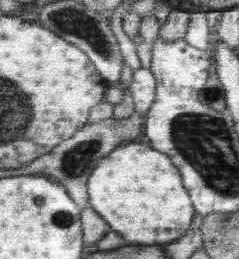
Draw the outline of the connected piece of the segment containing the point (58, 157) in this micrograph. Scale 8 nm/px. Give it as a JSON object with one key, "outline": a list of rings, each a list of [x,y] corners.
{"outline":[[[134,112],[129,118],[120,121],[111,117],[96,122],[94,125],[85,125],[72,137],[61,142],[50,153],[38,157],[37,160],[30,162],[24,168],[18,167],[18,172],[20,172],[20,176],[22,174],[40,174],[40,176],[56,180],[66,188],[66,192],[70,194],[70,198],[73,198],[74,202],[86,206],[89,198],[88,180],[94,170],[94,164],[97,164],[102,158],[108,157],[110,152],[119,144],[122,144],[124,140],[136,140],[136,138],[138,140],[138,138],[141,138],[144,135],[145,118],[144,114]]]}

